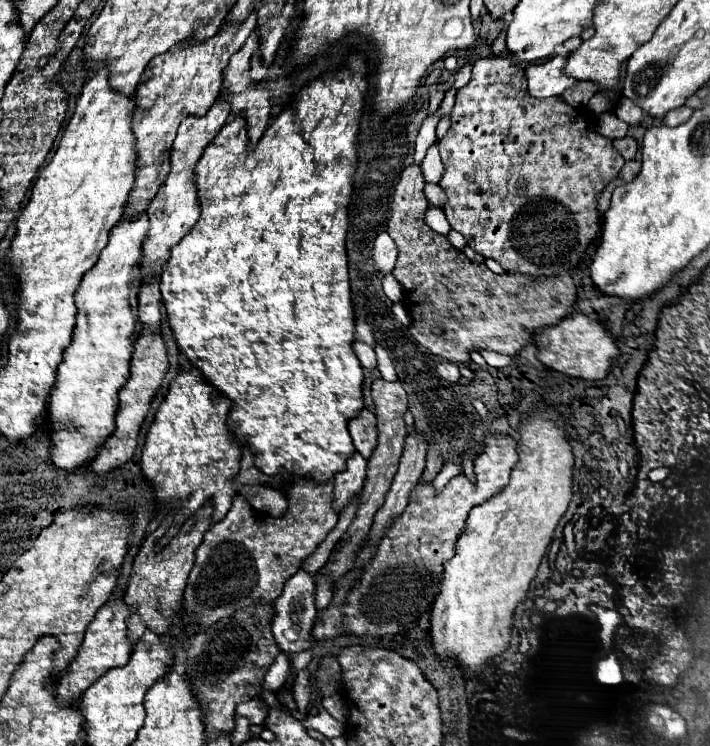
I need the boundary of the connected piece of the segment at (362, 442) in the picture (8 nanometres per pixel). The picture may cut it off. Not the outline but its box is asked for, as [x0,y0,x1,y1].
[350,409,376,461]

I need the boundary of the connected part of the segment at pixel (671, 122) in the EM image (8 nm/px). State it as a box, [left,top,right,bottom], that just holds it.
[664,107,694,127]

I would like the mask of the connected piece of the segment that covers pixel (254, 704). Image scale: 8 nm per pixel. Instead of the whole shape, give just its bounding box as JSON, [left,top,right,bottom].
[236,697,268,725]

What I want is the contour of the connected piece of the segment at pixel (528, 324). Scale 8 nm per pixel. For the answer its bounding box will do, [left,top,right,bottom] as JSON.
[388,163,576,363]

